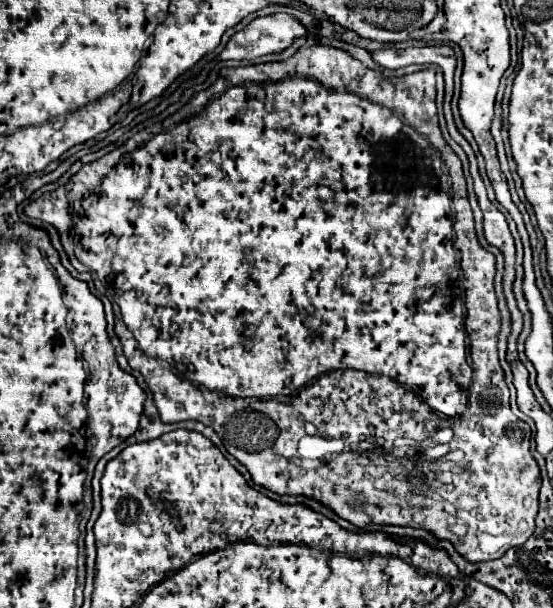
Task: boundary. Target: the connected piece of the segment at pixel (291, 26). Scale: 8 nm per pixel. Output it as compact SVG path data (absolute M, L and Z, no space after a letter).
M275 13L275 15L257 17L243 31L235 33L229 39L227 47L221 53L221 59L237 59L237 61L241 61L241 59L255 59L255 57L261 57L261 55L267 55L267 53L279 53L279 51L291 47L297 37L305 37L305 35L307 35L305 25L299 19L295 19L293 15Z

